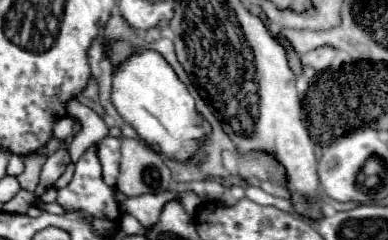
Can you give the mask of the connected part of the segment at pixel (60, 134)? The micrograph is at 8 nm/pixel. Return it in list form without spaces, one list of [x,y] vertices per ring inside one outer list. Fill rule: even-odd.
[[[61,117],[61,119],[57,119],[57,123],[55,123],[55,127],[53,127],[53,137],[57,137],[57,139],[67,139],[67,137],[71,135],[73,125],[75,125],[75,119],[71,119],[71,117]]]

